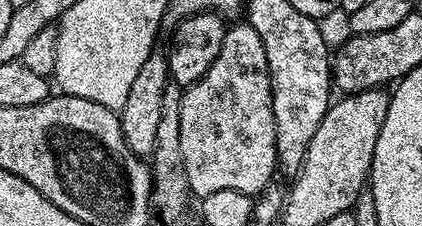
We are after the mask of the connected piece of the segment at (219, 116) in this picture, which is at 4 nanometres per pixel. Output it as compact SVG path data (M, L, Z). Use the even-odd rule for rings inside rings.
M241 21L238 27L226 30L219 57L195 85L184 88L181 104L179 141L189 190L194 196L238 190L253 197L274 182L277 146L267 49L263 49L259 33L248 22Z

